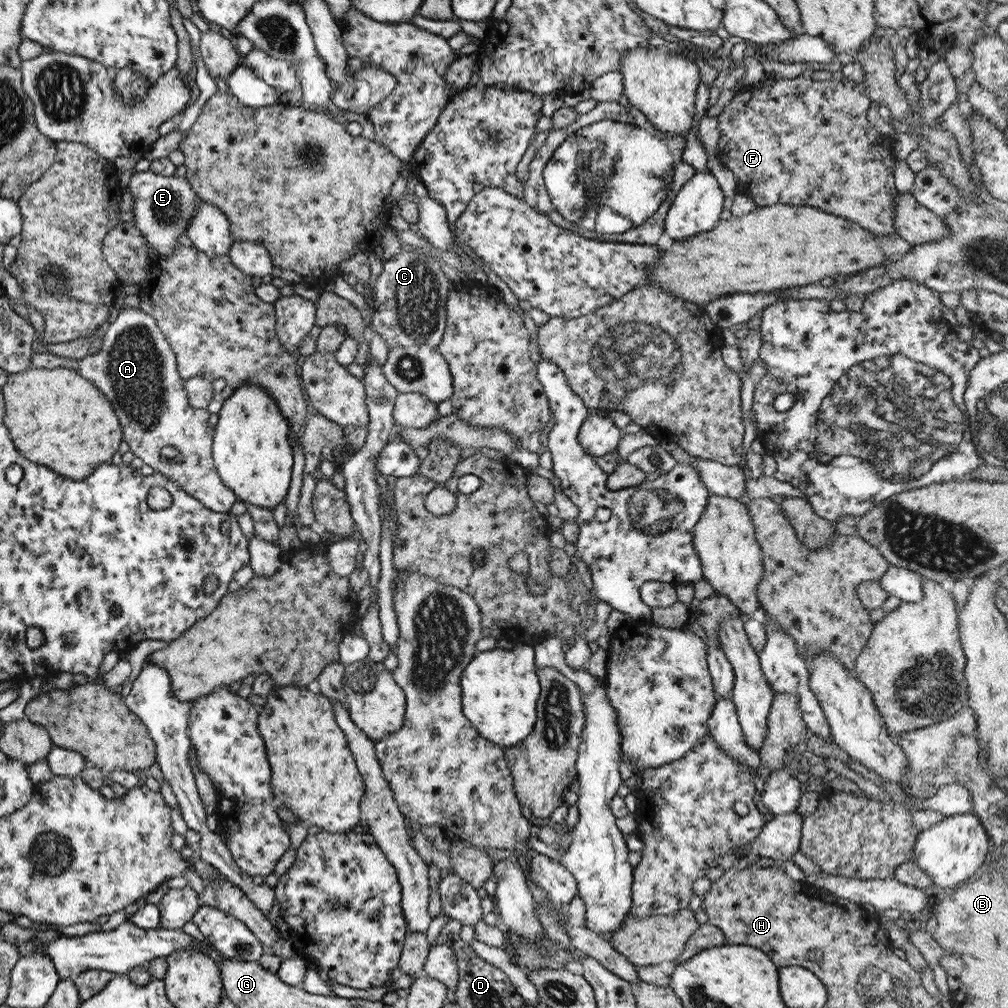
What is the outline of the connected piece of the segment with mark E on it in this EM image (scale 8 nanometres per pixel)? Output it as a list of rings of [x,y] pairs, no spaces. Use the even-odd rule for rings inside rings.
[[[149,170],[136,173],[133,171],[127,187],[134,199],[133,209],[130,211],[133,212],[132,222],[146,239],[147,245],[155,249],[154,258],[160,260],[161,257],[167,257],[181,241],[188,243],[184,238],[184,231],[194,214],[198,197],[185,178],[174,174],[164,177]]]

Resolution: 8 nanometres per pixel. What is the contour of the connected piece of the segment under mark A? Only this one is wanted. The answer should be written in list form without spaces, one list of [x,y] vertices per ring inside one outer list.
[[[124,306],[100,339],[101,350],[79,360],[49,352],[33,353],[29,368],[75,369],[107,397],[117,414],[122,440],[143,465],[167,477],[205,508],[213,512],[229,511],[239,498],[221,483],[211,458],[213,429],[207,422],[210,410],[193,408],[188,403],[173,352],[155,321],[138,308]]]

